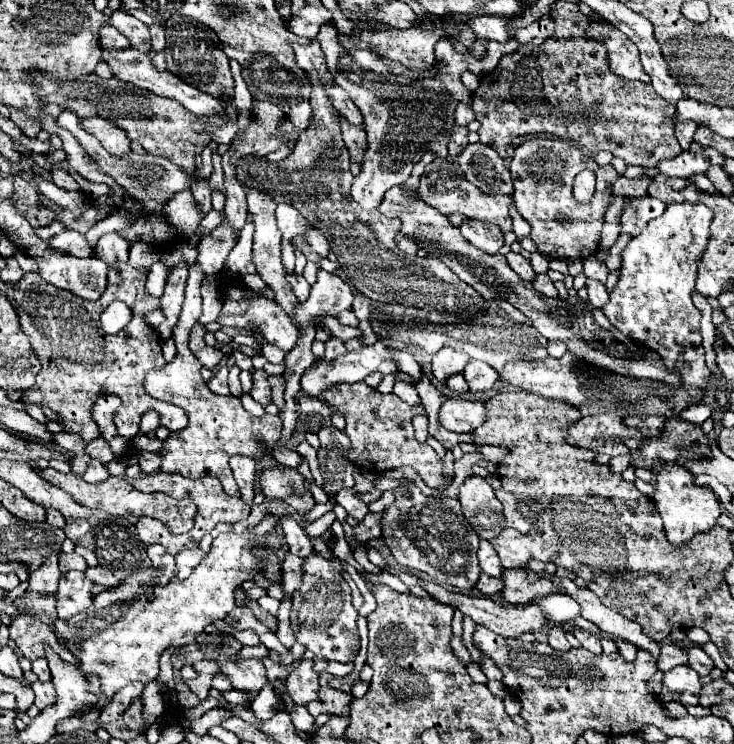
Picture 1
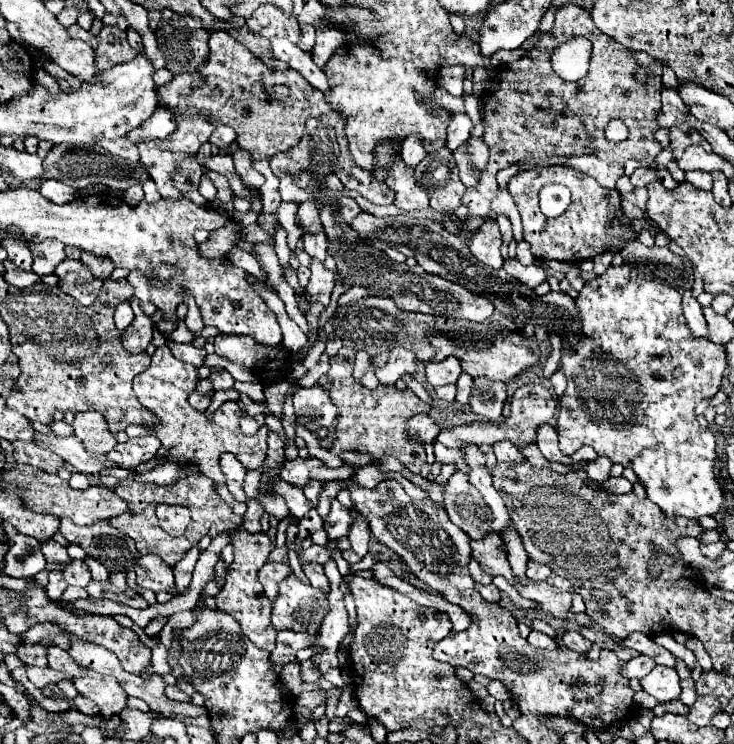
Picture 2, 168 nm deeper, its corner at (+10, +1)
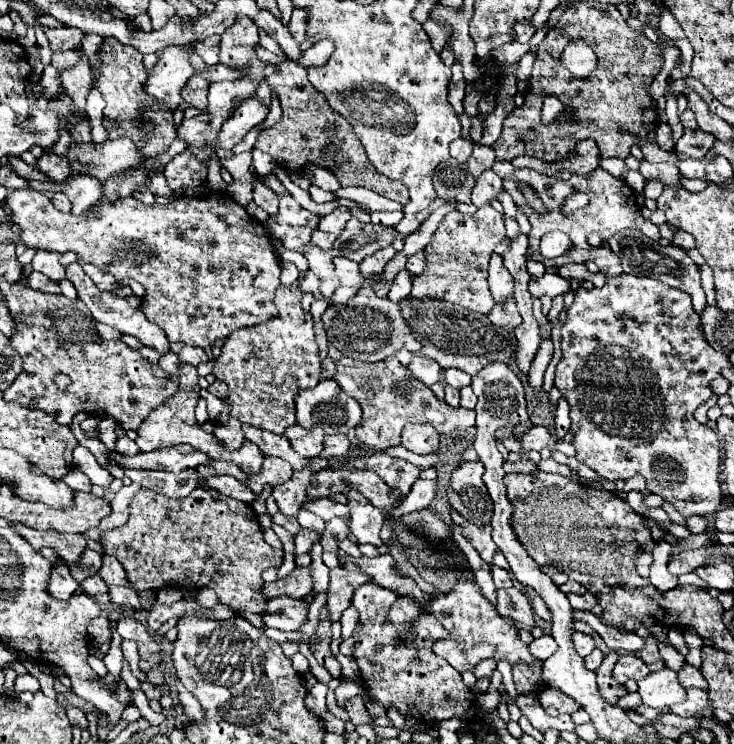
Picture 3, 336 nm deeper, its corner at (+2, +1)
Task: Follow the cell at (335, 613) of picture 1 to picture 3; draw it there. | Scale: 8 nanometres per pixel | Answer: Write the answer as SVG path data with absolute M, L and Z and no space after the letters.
M278 597L268 603L264 609L264 625L280 631L300 631L306 623L306 603L294 601L290 597Z

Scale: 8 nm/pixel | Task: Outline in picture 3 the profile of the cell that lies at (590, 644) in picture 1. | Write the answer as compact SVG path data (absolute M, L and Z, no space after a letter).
M574 631L572 633L572 643L574 643L580 657L586 657L586 655L590 655L594 651L594 639L588 637L588 635L582 635L582 633Z

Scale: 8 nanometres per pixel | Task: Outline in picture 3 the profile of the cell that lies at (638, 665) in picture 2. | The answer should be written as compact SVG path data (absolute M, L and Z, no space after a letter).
M620 655L618 661L616 661L616 667L612 671L612 677L618 681L618 683L626 683L628 679L634 679L634 681L640 681L644 679L646 675L650 673L648 665L638 657L638 655Z

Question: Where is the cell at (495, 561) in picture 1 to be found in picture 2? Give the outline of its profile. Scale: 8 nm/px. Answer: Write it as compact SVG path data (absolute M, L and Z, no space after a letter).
M472 559L472 561L470 561L470 575L472 575L472 579L474 579L476 583L482 583L482 585L488 585L488 583L492 581L492 577L490 577L490 575L486 575L486 573L478 567L476 559Z

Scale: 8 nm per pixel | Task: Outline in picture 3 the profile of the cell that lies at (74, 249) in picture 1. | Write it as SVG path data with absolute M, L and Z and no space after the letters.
M38 251L32 259L32 269L44 273L52 281L62 281L64 279L64 267L58 261L60 255L50 253L50 251Z

